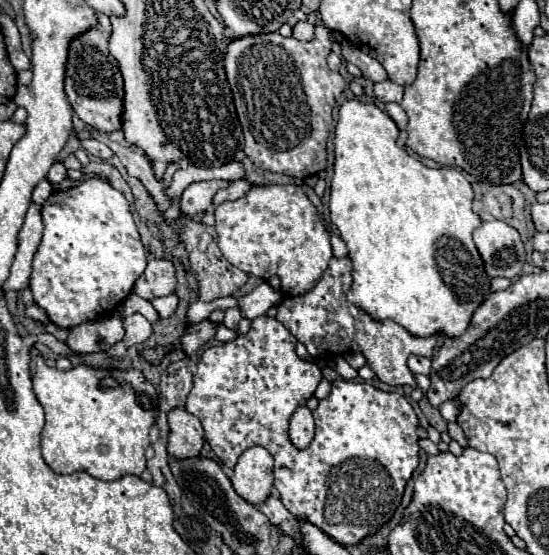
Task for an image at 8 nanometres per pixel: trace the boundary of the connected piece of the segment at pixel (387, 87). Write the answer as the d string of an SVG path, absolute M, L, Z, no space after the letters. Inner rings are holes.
M382 81L382 83L374 85L374 93L384 103L390 103L390 101L400 103L402 95L404 95L404 87L398 85L398 83L394 83L394 81Z

